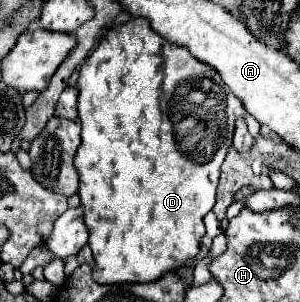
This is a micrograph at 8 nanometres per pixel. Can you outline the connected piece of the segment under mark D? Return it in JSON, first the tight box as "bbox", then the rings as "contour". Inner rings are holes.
{"bbox":[74,19,244,285],"contour":[[[130,19],[128,23],[114,27],[104,35],[104,39],[96,47],[96,51],[86,59],[86,63],[80,69],[78,91],[80,91],[78,115],[80,115],[80,123],[82,123],[82,143],[74,155],[74,167],[76,167],[78,177],[80,177],[78,195],[80,195],[80,205],[84,209],[84,223],[86,223],[88,233],[90,233],[88,247],[92,249],[94,263],[96,263],[94,265],[94,281],[98,281],[100,285],[152,283],[154,279],[158,279],[166,273],[176,273],[184,265],[192,263],[200,251],[202,237],[206,235],[202,219],[214,207],[214,195],[216,195],[216,187],[218,187],[220,165],[226,157],[226,151],[232,145],[234,121],[236,121],[236,117],[244,115],[242,103],[228,91],[228,87],[222,83],[220,75],[214,69],[210,71],[210,67],[206,63],[200,63],[198,59],[194,59],[190,55],[190,51],[186,51],[186,47],[178,47],[174,43],[168,43],[160,35],[156,35],[152,31],[152,27],[146,23],[146,19]],[[178,85],[188,85],[190,89],[204,89],[206,99],[198,105],[188,103],[186,97],[180,95],[180,89],[176,89],[176,93],[174,93],[174,87],[178,87]],[[194,135],[202,135],[202,139],[196,141]]]}

